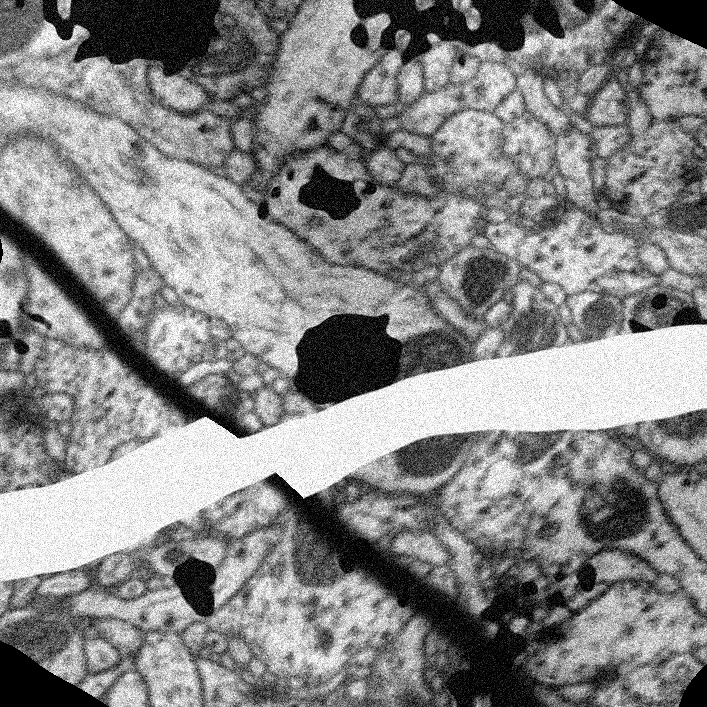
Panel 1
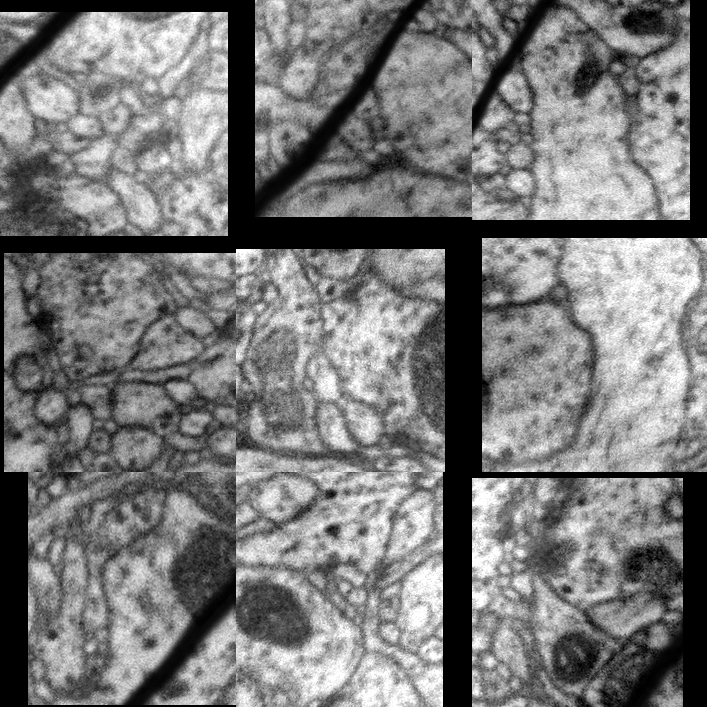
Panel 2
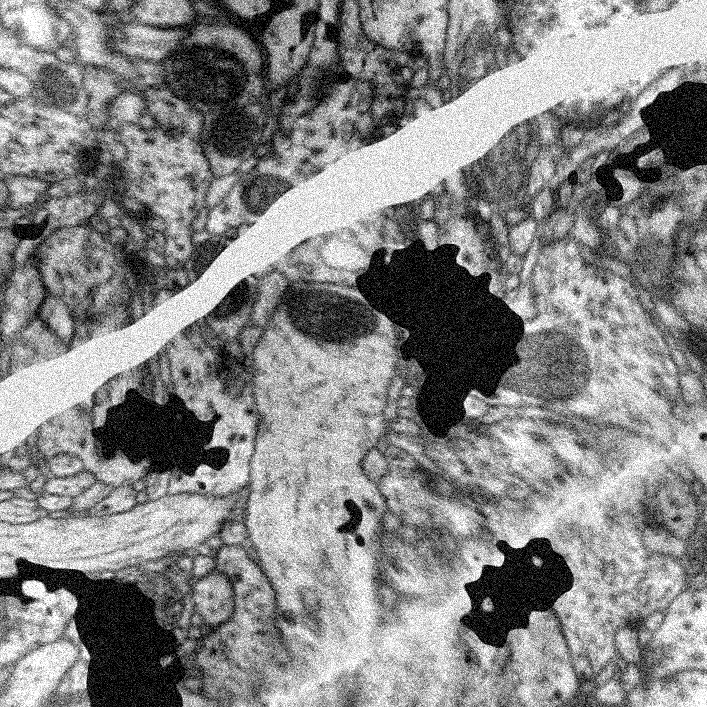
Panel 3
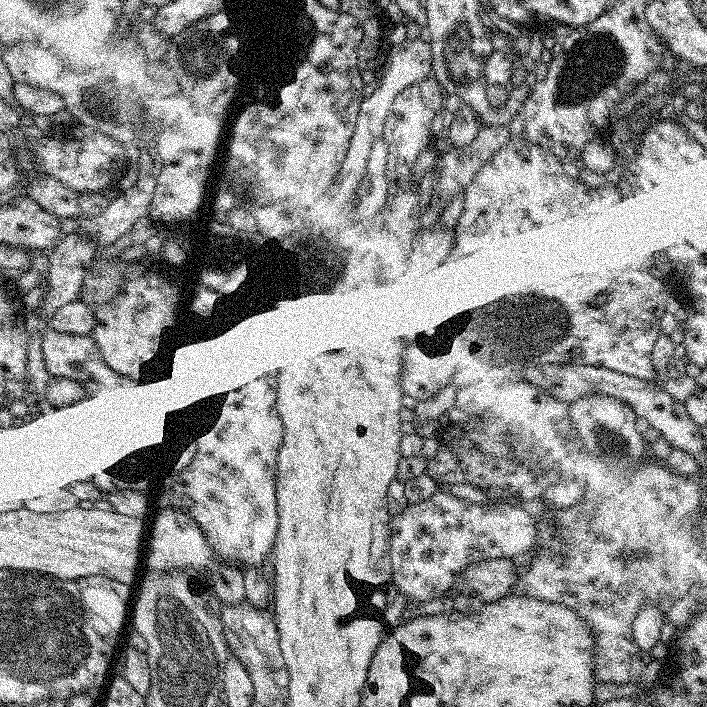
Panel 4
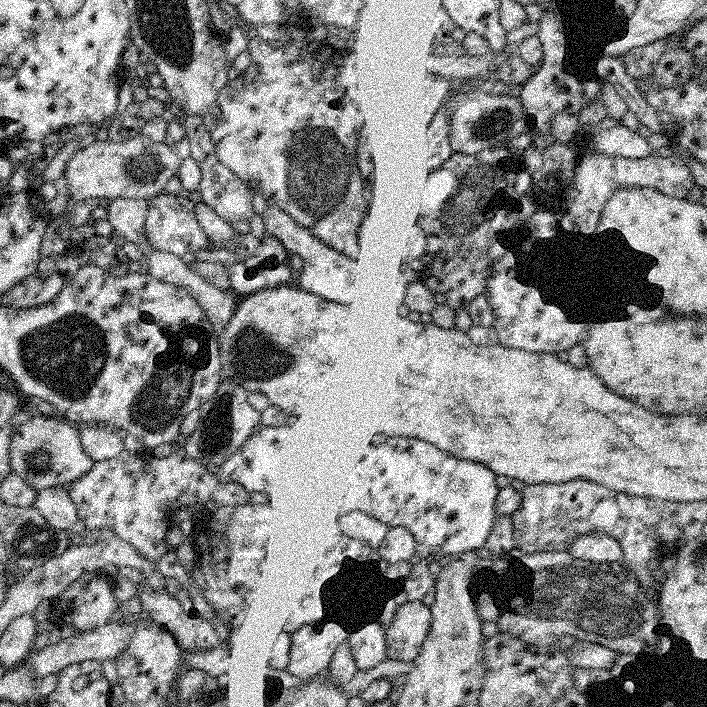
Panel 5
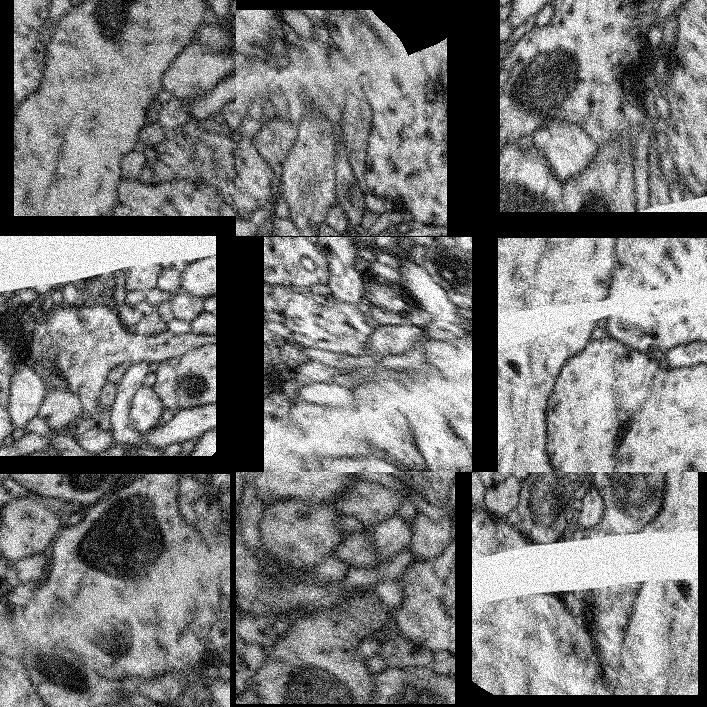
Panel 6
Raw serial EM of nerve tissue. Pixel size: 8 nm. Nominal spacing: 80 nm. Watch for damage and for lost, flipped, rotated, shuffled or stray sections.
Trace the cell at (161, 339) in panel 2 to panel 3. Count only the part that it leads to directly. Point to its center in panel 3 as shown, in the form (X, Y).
(35, 356)

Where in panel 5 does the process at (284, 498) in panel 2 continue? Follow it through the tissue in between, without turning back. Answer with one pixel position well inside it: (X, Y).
(68, 0)

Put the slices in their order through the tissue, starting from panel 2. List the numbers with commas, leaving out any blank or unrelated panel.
2, 6, 5, 4, 1, 3

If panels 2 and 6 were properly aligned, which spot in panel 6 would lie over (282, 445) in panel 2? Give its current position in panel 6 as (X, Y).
(532, 533)

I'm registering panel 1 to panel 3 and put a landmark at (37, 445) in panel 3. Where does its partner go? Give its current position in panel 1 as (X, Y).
(496, 54)

